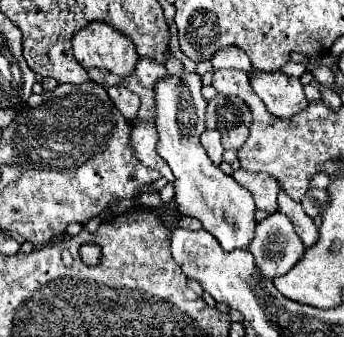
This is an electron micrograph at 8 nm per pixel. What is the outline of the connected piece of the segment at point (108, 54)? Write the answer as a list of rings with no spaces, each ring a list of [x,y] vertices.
[[[89,23],[73,35],[73,55],[81,67],[109,69],[115,75],[127,77],[137,63],[133,41],[107,23]]]

